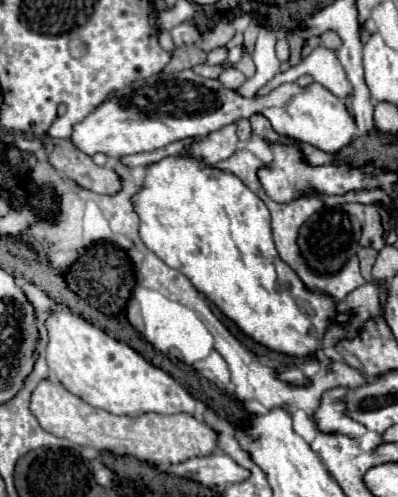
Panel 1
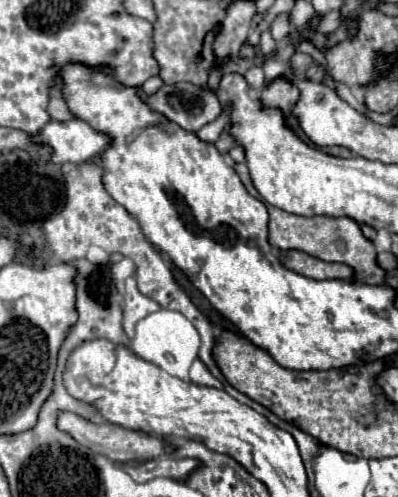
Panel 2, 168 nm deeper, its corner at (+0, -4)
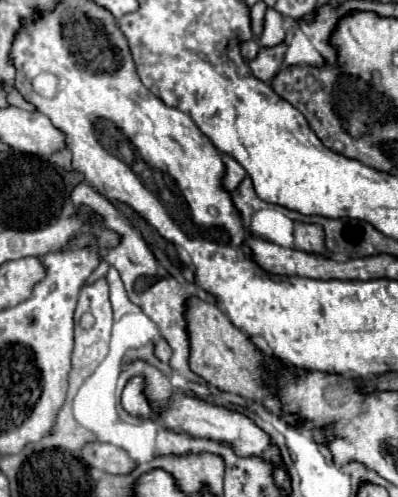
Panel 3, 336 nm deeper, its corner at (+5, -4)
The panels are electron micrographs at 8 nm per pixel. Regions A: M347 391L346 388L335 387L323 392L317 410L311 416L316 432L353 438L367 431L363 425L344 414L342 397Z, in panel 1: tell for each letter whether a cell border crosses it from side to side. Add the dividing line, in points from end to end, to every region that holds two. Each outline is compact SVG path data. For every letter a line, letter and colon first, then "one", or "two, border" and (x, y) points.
A: one

